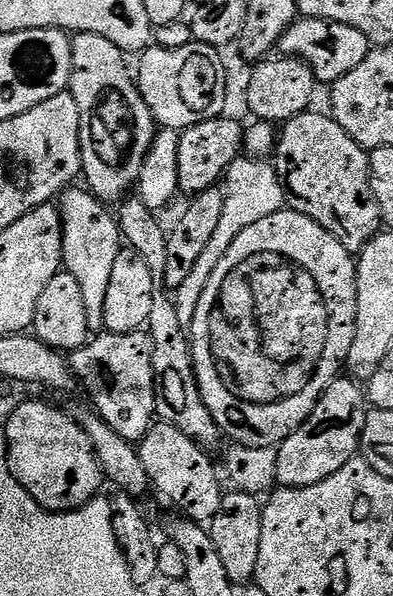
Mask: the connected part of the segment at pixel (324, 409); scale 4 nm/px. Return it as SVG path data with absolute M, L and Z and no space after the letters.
M348 376L334 378L321 393L307 420L276 447L278 483L281 486L310 486L319 484L319 480L327 480L327 476L335 476L343 464L358 457L366 413L367 394L362 383Z

